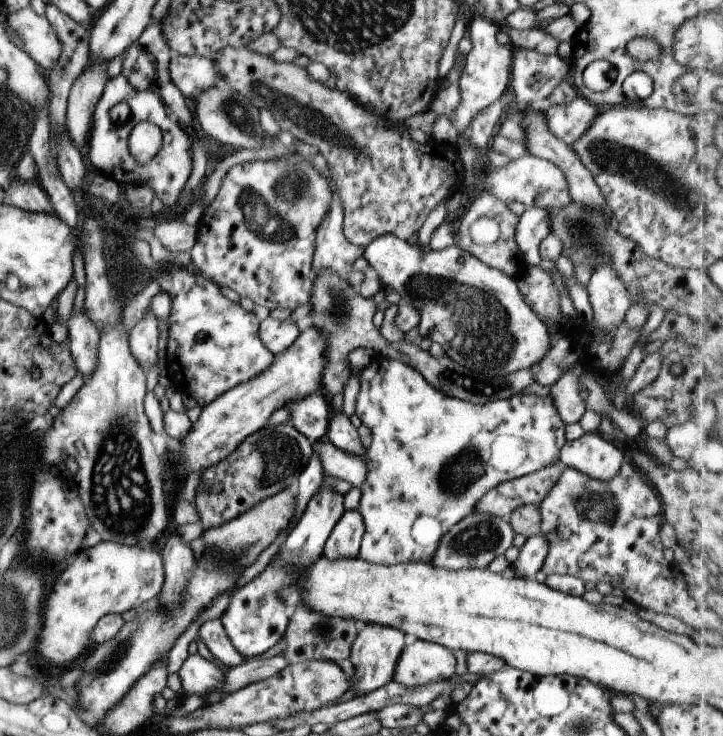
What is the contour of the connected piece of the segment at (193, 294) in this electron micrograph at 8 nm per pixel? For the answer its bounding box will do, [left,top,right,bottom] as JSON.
[154,265,274,406]

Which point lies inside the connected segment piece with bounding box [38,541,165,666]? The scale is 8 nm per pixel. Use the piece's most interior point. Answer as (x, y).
(108, 579)

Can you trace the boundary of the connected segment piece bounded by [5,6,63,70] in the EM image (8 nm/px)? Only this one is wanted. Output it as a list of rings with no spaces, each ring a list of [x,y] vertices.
[[[31,6],[14,14],[5,12],[6,23],[23,40],[23,50],[34,62],[52,70],[62,54],[62,43],[46,16],[37,13]]]

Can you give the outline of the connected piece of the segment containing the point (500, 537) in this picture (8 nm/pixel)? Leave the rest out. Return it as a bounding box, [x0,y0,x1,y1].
[430,510,514,571]

